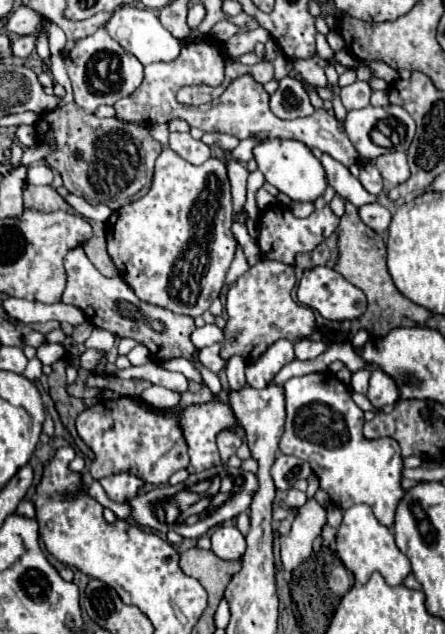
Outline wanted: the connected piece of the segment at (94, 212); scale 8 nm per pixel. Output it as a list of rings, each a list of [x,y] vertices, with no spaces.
[[[67,195],[65,199],[79,215],[83,215],[91,221],[107,221],[111,217],[111,209],[107,205],[91,205],[91,203],[87,203],[85,199],[81,199],[77,195]]]

